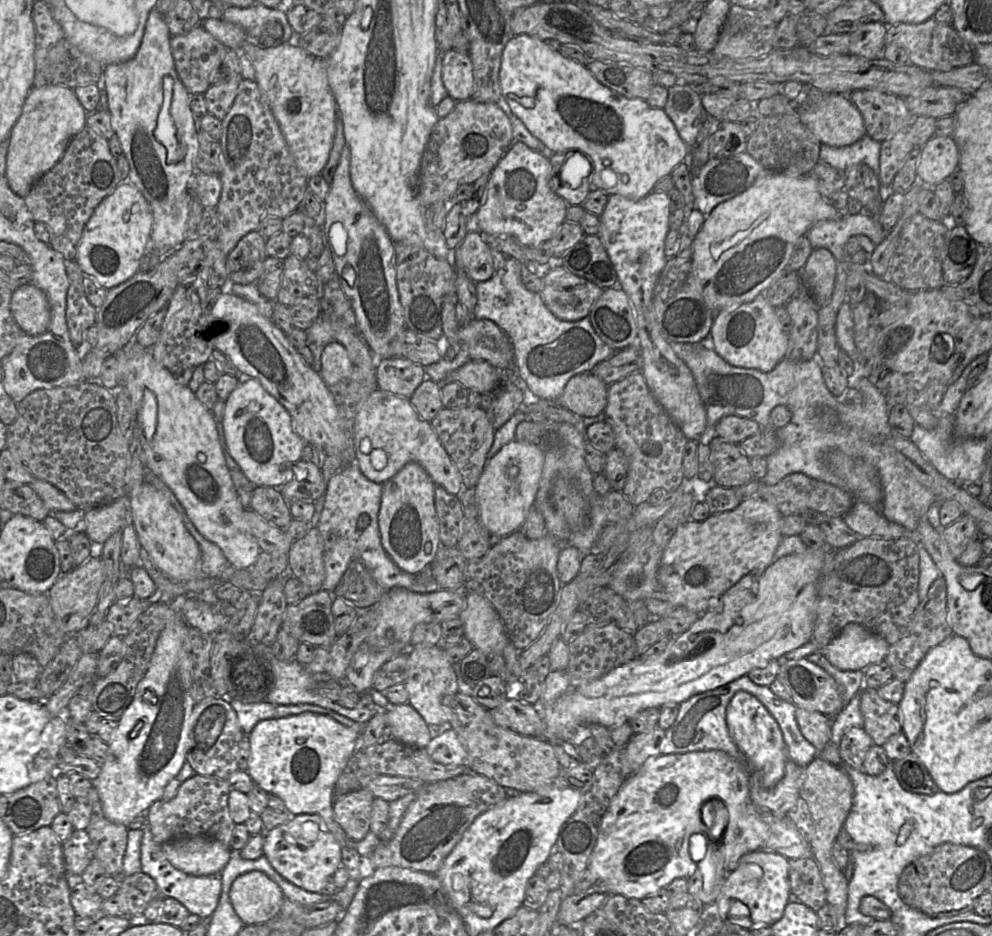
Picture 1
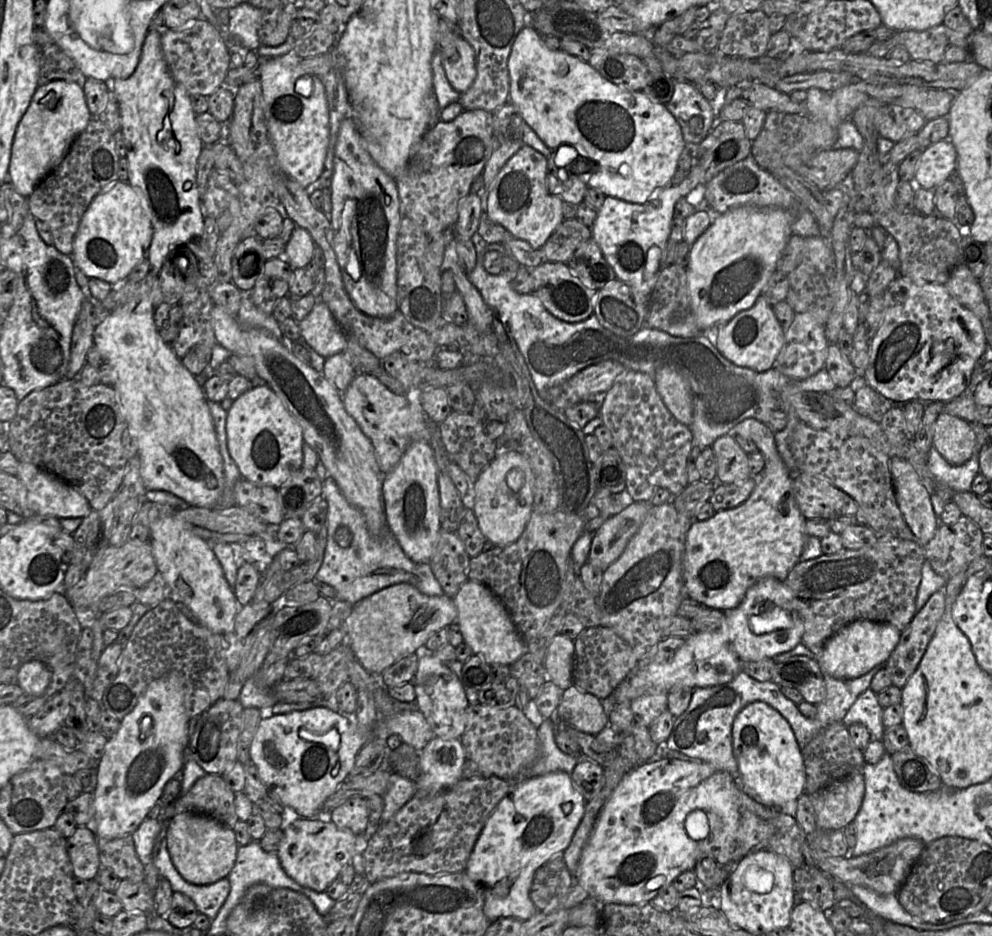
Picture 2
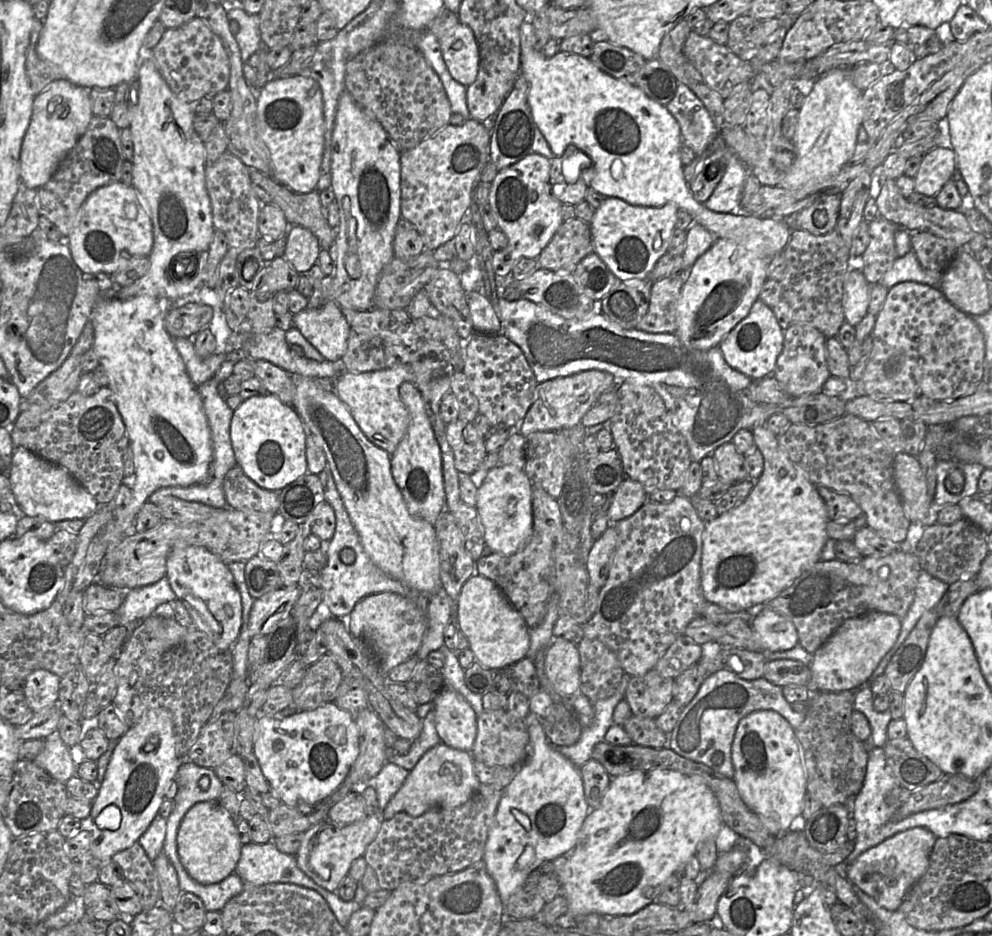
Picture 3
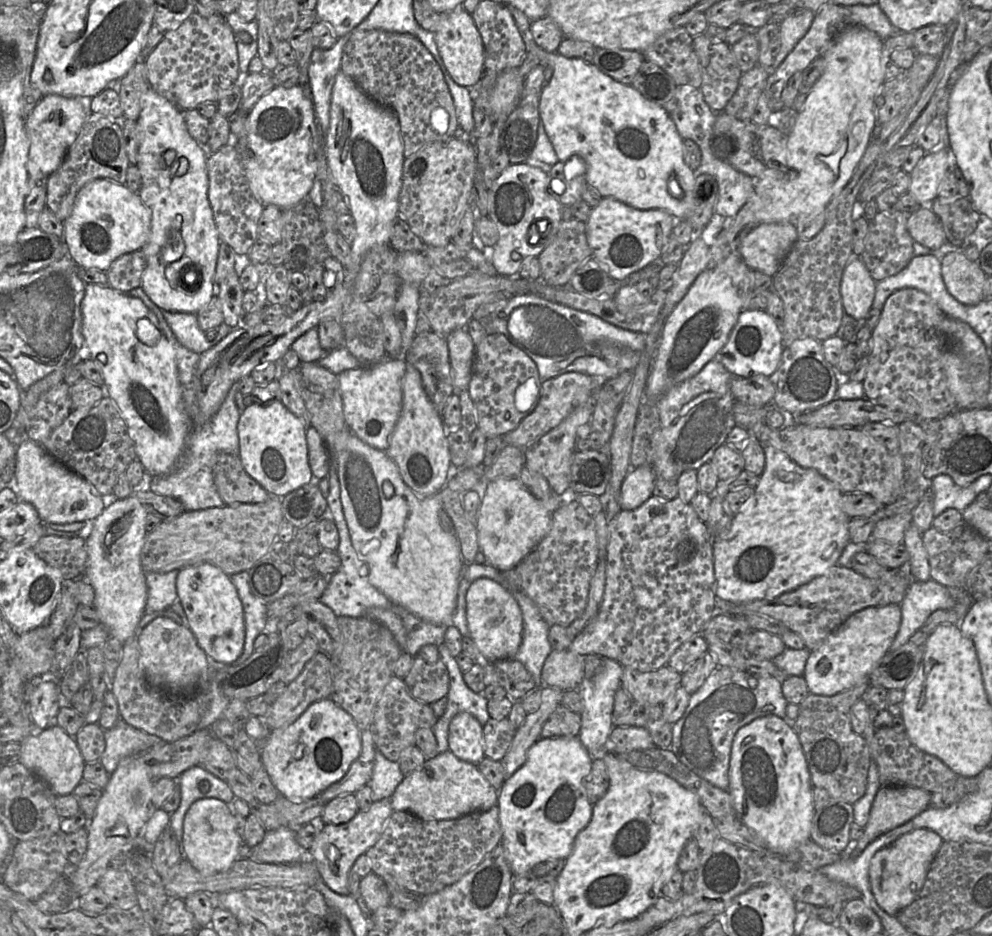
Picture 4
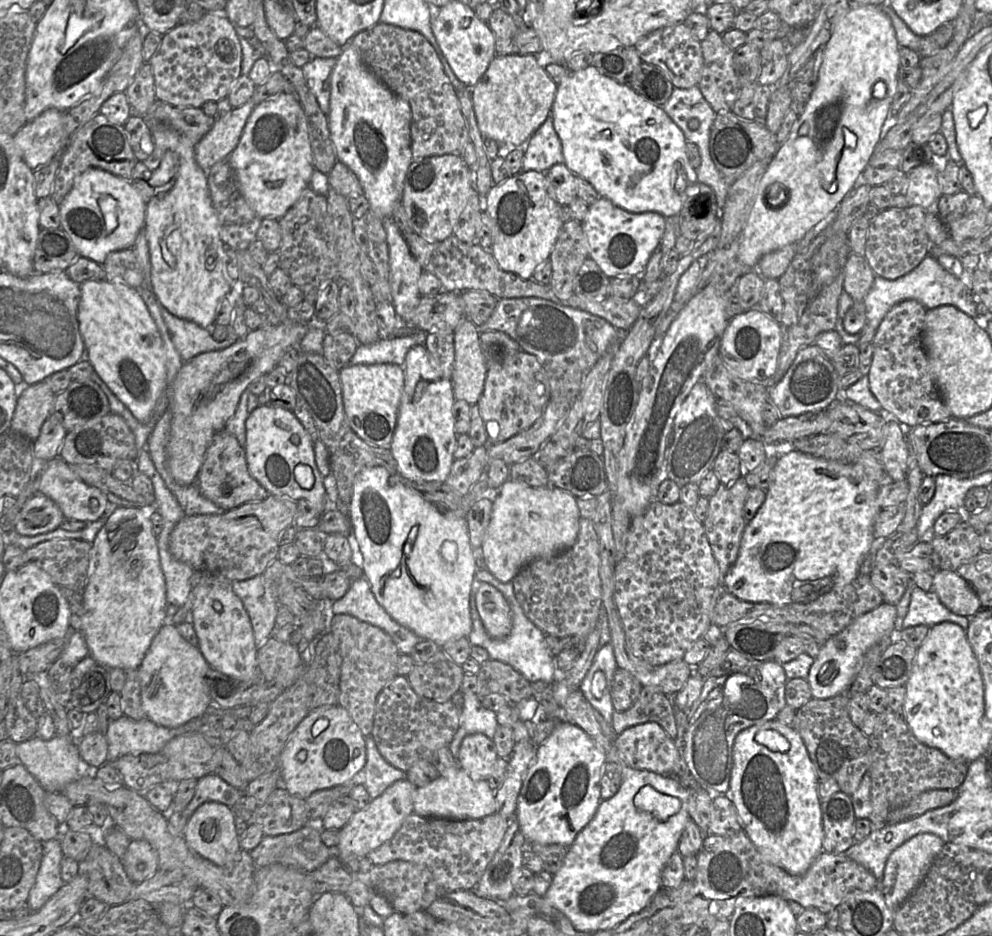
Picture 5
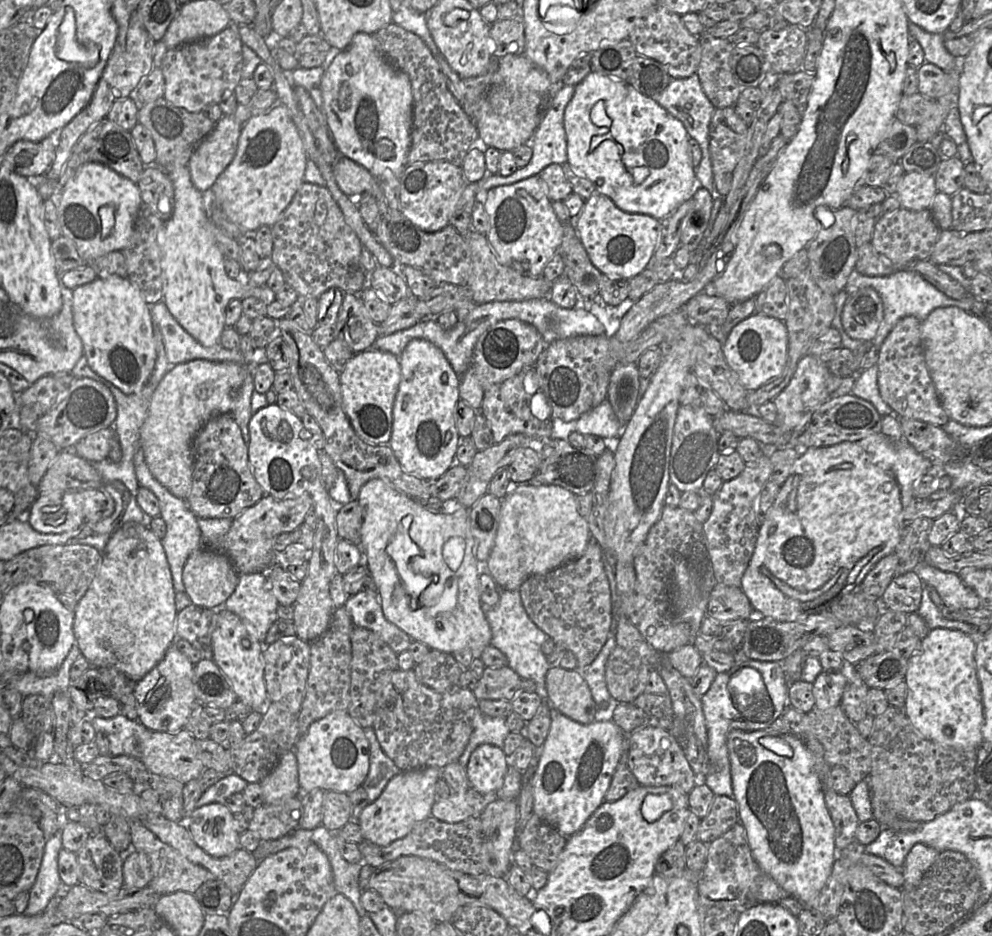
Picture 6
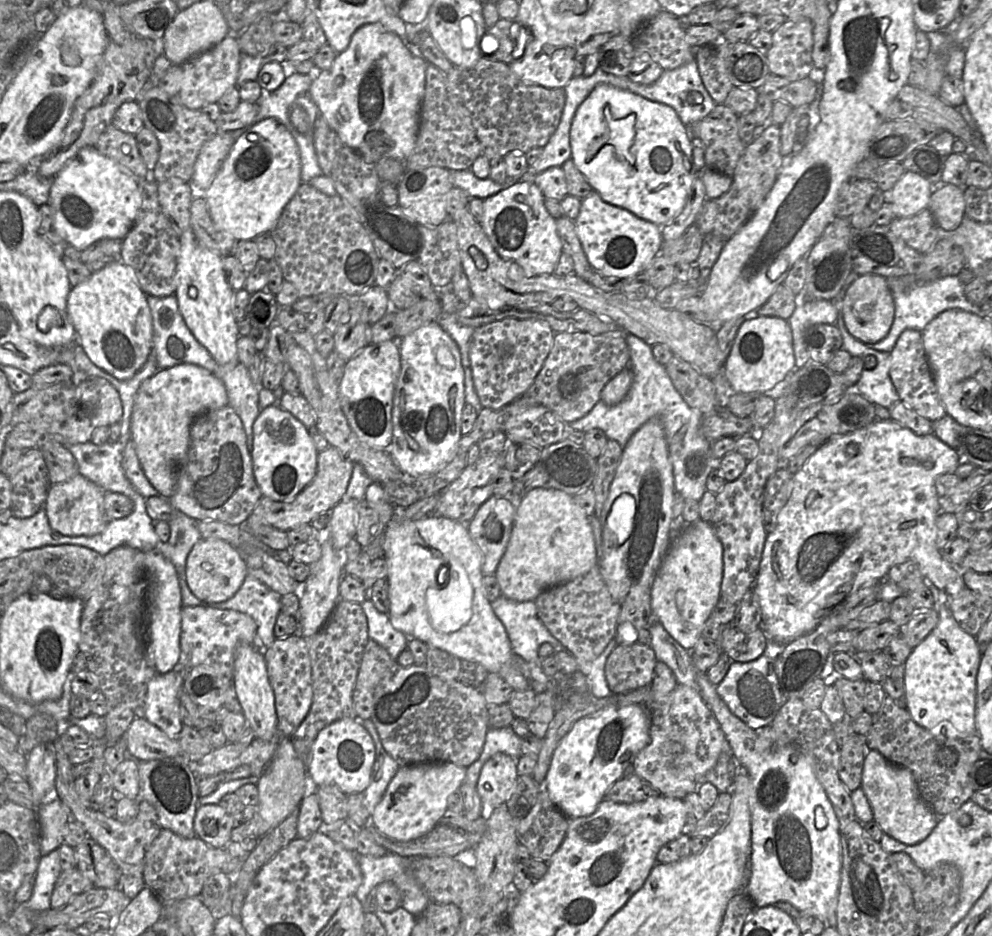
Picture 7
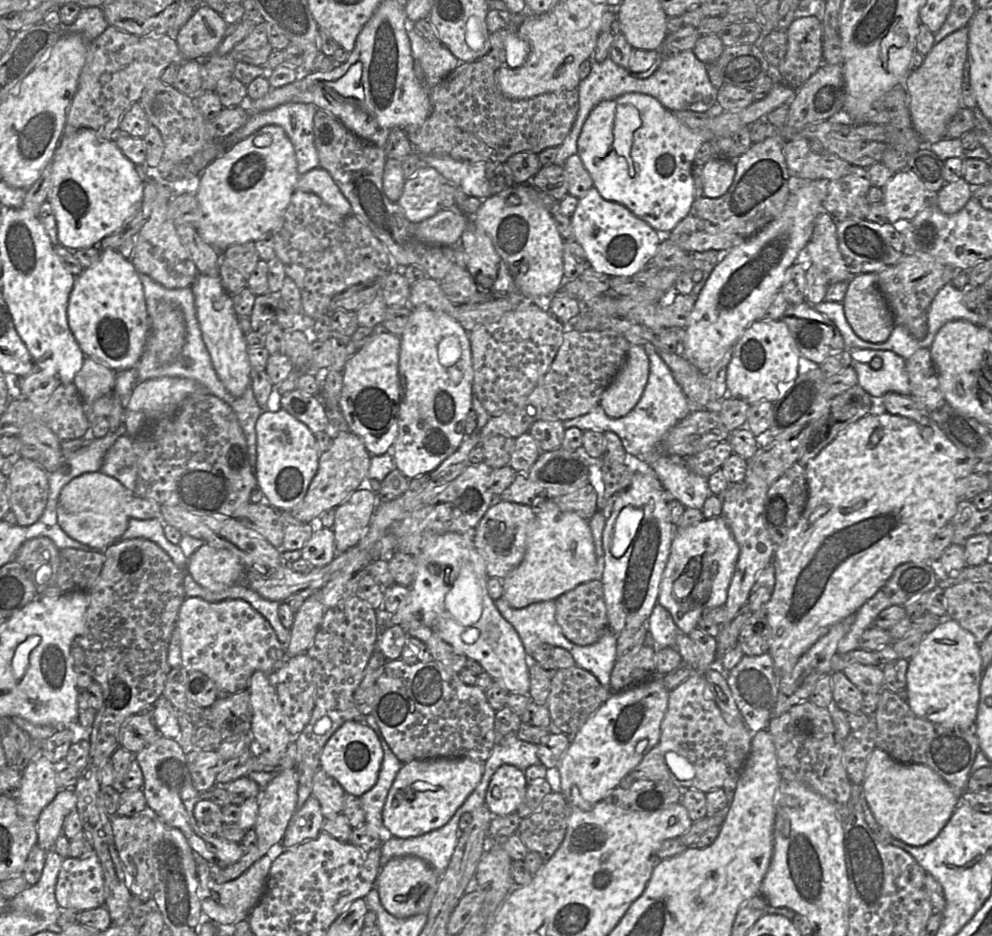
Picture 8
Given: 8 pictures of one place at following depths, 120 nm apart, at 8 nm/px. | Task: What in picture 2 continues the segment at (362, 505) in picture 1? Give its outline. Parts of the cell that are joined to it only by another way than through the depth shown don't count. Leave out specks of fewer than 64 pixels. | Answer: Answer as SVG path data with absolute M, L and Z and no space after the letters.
M328 472L321 482L321 496L328 503L327 541L322 564L315 576L316 583L331 585L336 591L337 600L344 600L352 605L398 583L409 583L430 596L445 594L428 562L416 563L408 558L389 529L383 533L384 536L372 535L362 512L348 502Z

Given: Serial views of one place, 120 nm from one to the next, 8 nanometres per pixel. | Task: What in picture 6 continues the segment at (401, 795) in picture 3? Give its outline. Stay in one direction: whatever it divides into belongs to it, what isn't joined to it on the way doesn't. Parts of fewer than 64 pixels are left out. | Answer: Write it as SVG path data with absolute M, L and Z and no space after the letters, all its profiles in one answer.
M470 787L464 794L436 799L431 808L431 816L443 822L461 822L469 817L479 817L487 804L495 799L496 793L482 795Z

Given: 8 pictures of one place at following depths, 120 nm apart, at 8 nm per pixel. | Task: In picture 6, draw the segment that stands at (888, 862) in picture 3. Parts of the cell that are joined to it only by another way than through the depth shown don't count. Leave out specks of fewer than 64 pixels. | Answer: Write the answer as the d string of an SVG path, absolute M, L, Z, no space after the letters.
M917 843L911 848L901 867L904 876L903 892L915 888L920 883L939 853L936 849L923 843Z

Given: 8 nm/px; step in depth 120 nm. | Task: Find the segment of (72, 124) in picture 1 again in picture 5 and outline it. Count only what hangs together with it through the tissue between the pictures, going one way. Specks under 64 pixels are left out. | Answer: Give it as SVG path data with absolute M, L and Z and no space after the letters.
M47 109L14 135L15 145L32 171L46 165L64 148L65 113Z

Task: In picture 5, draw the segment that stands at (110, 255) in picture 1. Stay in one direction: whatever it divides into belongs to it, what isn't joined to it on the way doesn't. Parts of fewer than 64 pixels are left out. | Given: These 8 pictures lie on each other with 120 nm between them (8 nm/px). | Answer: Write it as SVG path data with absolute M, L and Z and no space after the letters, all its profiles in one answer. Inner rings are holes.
M91 168L75 180L59 210L61 228L69 235L77 253L102 265L111 252L133 248L139 232L144 229L146 204L128 180L99 168ZM104 195L110 195L116 201L118 225L112 233L107 233L99 208L100 198Z

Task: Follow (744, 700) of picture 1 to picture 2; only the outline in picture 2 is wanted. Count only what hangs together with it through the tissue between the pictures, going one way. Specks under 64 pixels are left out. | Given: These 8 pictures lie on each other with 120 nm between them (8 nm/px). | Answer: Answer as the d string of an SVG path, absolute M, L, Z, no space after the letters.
M762 701L745 706L732 727L733 753L743 791L756 801L796 817L796 803L805 792L806 772L802 749L788 721Z

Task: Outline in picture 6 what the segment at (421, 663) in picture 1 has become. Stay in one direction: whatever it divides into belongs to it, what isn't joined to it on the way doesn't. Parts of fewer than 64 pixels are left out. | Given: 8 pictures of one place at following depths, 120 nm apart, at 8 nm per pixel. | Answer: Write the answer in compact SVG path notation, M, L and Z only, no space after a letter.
M486 743L479 745L466 766L471 787L482 795L495 794L503 785L509 761L500 747Z

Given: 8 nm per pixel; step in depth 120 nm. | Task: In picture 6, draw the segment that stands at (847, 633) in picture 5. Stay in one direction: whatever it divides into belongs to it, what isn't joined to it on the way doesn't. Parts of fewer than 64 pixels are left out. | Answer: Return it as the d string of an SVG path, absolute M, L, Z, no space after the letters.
M845 659L840 671L823 670L813 682L815 707L825 710L840 705L851 677L857 678L857 674L854 665Z

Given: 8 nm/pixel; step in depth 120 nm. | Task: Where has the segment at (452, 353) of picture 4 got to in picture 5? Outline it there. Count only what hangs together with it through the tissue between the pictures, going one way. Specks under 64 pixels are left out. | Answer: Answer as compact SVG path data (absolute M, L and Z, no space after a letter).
M468 318L454 330L453 394L470 405L477 404L486 378L487 365L483 356L479 331Z

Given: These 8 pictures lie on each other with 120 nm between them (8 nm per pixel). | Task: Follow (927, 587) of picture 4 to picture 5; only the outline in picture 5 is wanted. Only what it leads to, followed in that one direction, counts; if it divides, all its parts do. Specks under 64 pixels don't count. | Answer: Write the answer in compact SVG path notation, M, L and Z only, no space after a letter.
M918 586L912 590L909 609L901 621L901 631L908 627L926 625L932 627L941 622L953 622L968 629L970 618L951 612L934 591L924 591Z

